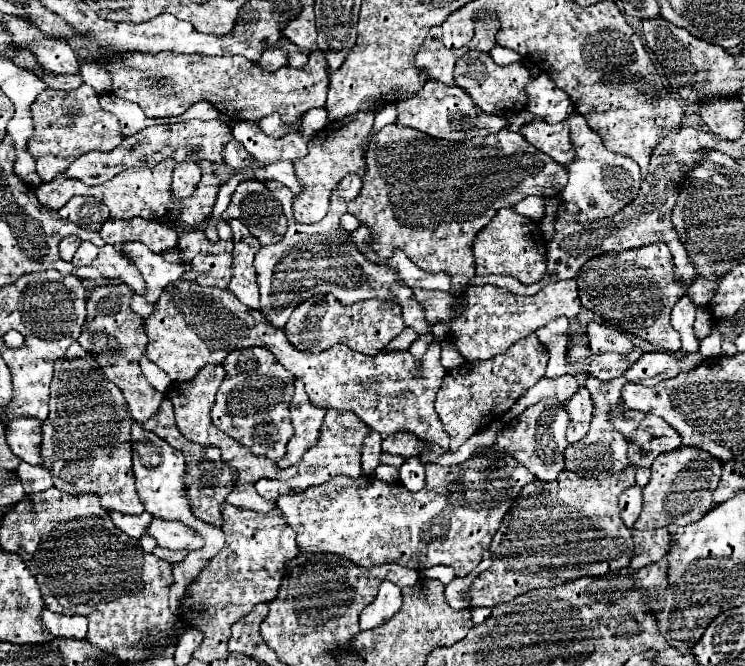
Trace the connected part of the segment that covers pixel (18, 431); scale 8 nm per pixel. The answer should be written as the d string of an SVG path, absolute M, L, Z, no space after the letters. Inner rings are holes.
M12 418L6 424L6 442L10 450L28 464L40 464L40 442L42 422L38 418Z

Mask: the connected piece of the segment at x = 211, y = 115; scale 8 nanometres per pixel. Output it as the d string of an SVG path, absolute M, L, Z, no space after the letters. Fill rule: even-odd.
M198 102L198 104L194 104L184 116L182 116L182 120L190 120L190 118L198 118L198 120L214 120L214 118L218 118L220 116L220 112L210 104L210 102Z

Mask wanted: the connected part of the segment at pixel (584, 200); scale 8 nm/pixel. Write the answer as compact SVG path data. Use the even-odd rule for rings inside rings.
M574 114L566 122L572 128L572 142L574 142L576 158L574 158L574 162L570 162L566 166L570 180L560 194L560 200L578 204L580 218L584 218L586 222L610 218L618 210L622 210L622 206L630 204L638 196L640 182L642 182L640 166L630 156L614 154L614 152L606 150L606 146L602 144L602 138L594 130L590 130L584 116Z

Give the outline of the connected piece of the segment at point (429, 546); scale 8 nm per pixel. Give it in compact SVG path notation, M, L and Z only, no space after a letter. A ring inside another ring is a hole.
M476 456L456 466L428 464L426 468L426 486L420 492L410 492L400 482L384 482L372 474L362 474L358 478L338 476L300 494L280 496L276 506L284 512L288 526L296 530L296 540L302 552L338 554L364 568L376 564L400 564L422 572L430 566L444 564L452 566L456 576L468 576L482 562L482 554L490 548L492 536L496 534L514 498L528 482L534 480L534 476L512 456L502 456L496 460Z

